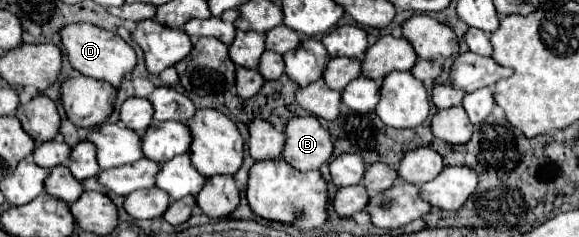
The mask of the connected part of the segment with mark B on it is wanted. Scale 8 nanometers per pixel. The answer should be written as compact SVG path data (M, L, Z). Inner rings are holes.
M313 115L291 117L285 125L283 161L299 171L319 169L331 159L333 141L331 135L319 125Z

